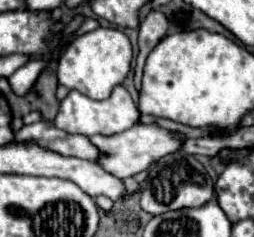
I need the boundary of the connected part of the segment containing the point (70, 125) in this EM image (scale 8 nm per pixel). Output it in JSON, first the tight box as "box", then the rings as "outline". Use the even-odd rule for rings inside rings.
{"box":[50,85,140,137],"outline":[[[118,85],[112,91],[112,95],[104,101],[94,101],[78,91],[70,91],[68,97],[62,101],[58,115],[50,123],[68,133],[80,133],[80,135],[92,137],[92,135],[118,135],[118,133],[126,131],[128,127],[132,127],[138,119],[140,119],[140,113],[138,113],[130,93],[122,85]]]}

